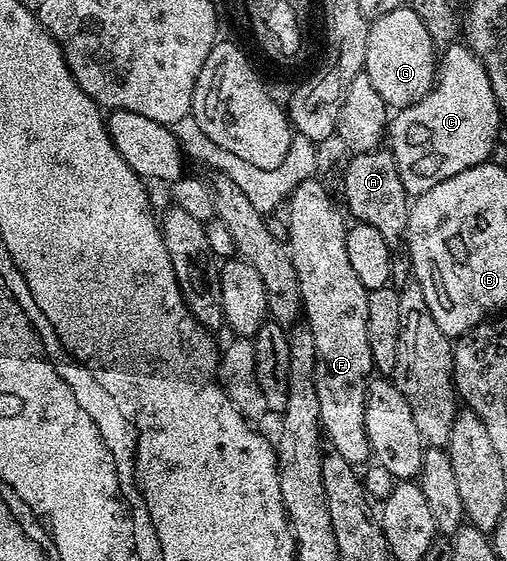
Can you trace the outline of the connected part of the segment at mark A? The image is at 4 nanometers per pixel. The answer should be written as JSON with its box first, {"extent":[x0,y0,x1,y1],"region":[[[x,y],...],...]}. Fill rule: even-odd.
{"extent":[342,148,412,288],"region":[[[379,148],[370,152],[355,153],[344,170],[342,190],[348,206],[347,211],[355,221],[368,224],[382,233],[382,238],[390,247],[391,278],[393,287],[401,288],[411,283],[412,263],[410,262],[408,226],[410,197],[402,186],[397,164],[391,151]]]}

